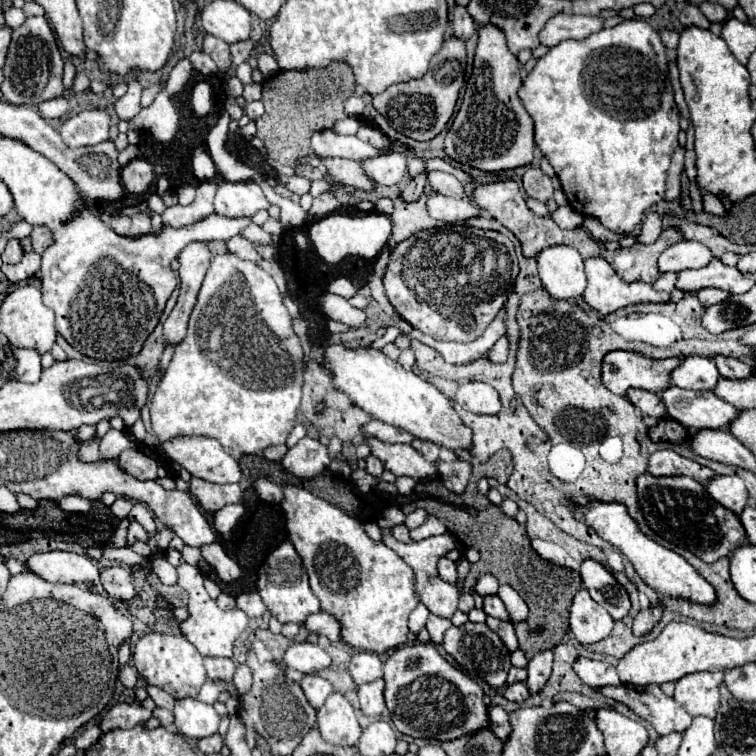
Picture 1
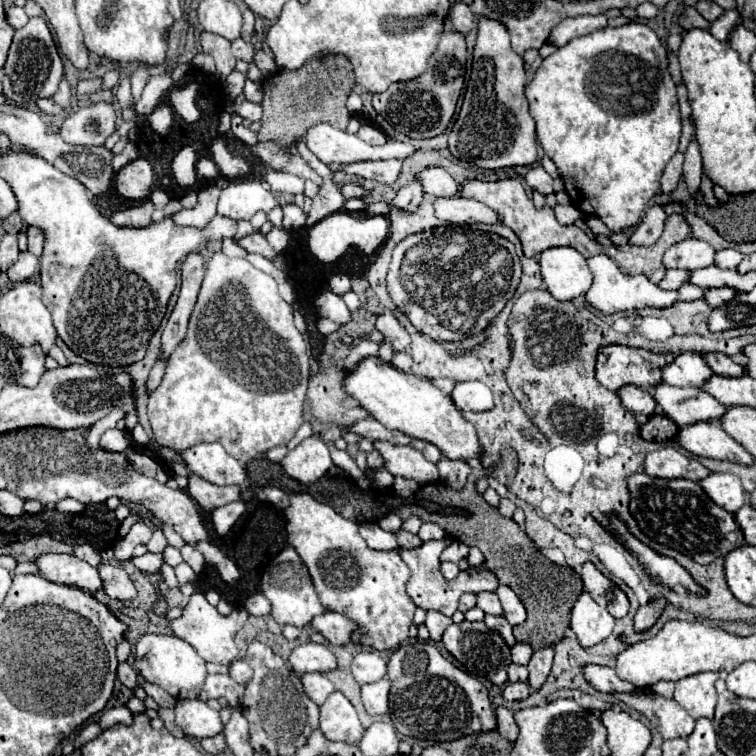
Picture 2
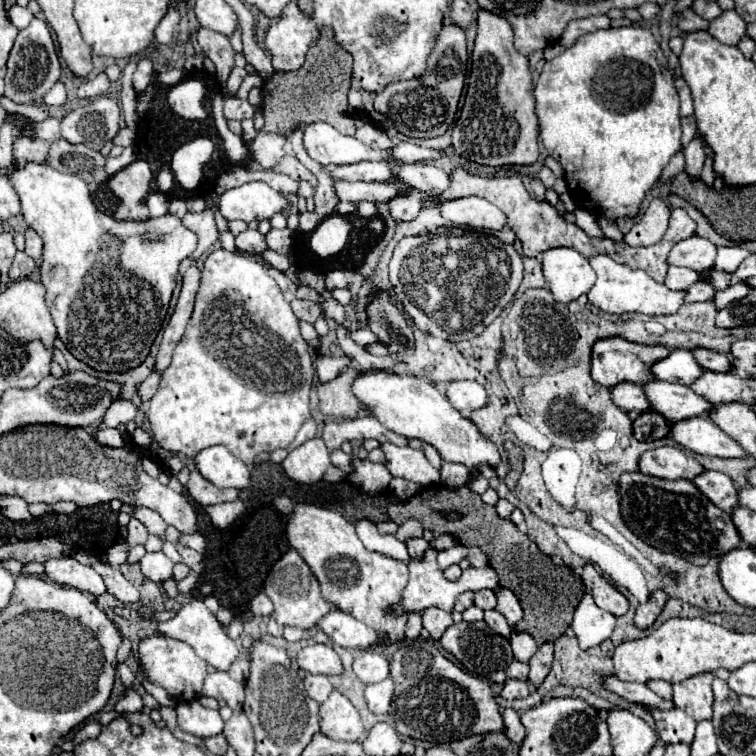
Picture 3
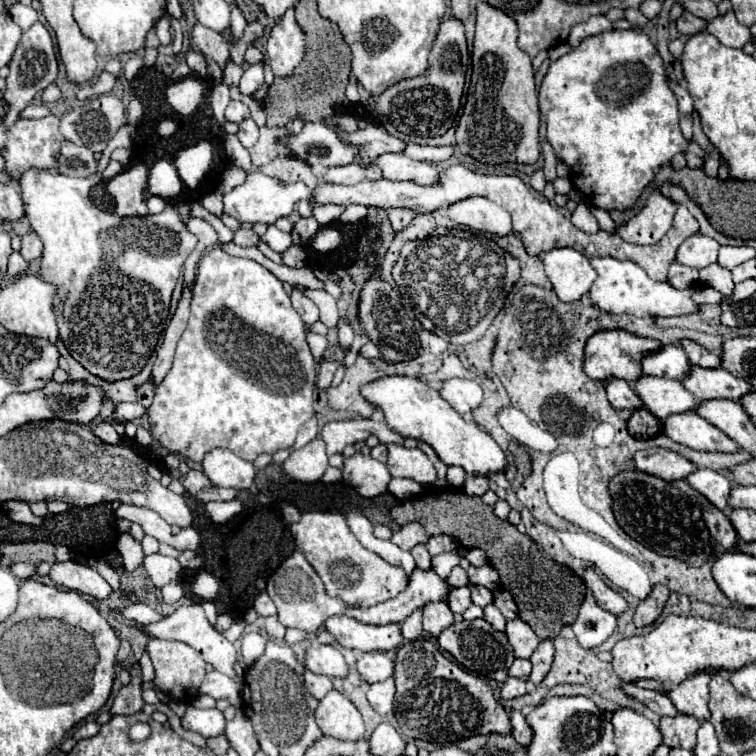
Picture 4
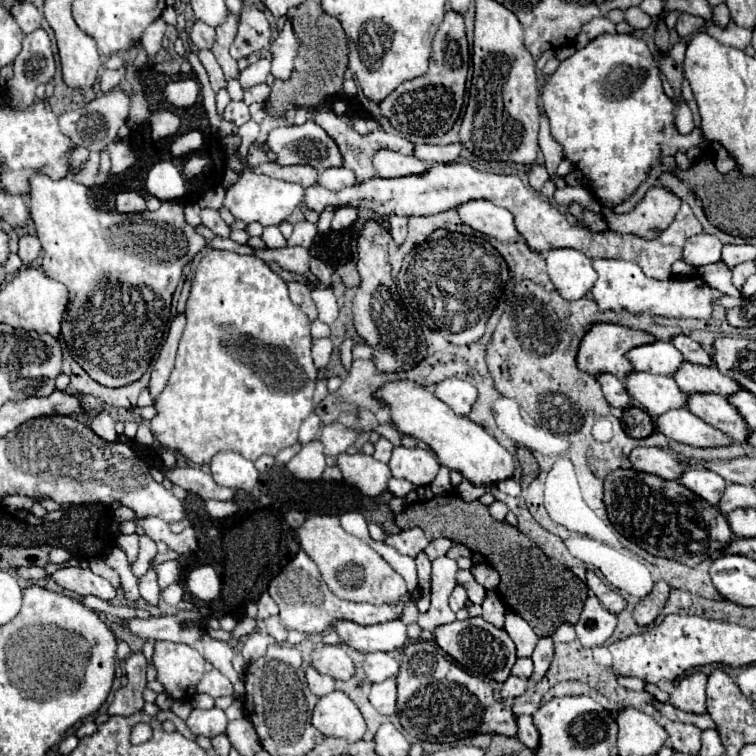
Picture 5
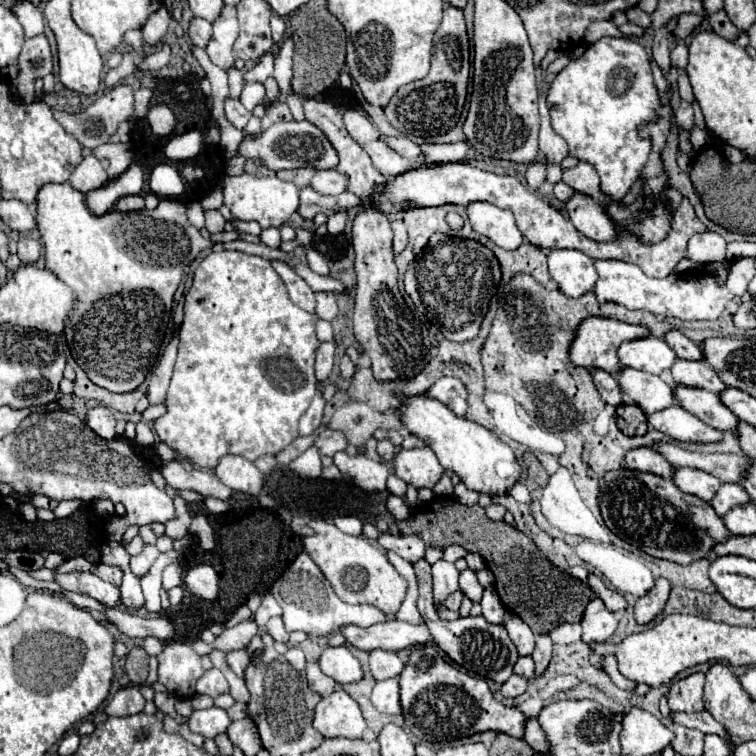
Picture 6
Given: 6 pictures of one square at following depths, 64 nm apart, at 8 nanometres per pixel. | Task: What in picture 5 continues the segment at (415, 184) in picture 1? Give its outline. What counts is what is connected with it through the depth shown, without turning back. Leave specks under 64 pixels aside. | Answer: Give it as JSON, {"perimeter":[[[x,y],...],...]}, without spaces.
{"perimeter":[[[390,216],[390,232],[396,246],[402,246],[406,240],[406,220],[404,216]]]}

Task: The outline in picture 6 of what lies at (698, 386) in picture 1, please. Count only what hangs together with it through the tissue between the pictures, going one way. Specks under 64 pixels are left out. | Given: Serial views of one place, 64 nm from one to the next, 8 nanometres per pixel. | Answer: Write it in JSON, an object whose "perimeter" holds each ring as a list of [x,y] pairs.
{"perimeter":[[[656,336],[626,340],[618,348],[618,360],[622,366],[644,370],[650,374],[660,374],[662,370],[670,368],[676,360],[672,348]]]}

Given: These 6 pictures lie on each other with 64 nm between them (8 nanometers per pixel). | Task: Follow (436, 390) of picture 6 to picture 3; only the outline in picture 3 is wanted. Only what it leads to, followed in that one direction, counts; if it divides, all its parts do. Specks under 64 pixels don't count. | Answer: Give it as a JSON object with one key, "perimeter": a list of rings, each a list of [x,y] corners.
{"perimeter":[[[456,380],[448,384],[446,398],[458,412],[468,416],[472,410],[478,410],[486,404],[486,390],[474,380]]]}

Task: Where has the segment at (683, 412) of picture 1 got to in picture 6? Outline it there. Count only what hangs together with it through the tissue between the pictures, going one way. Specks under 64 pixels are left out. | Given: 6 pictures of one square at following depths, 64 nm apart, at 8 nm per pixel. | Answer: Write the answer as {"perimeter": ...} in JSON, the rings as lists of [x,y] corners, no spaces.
{"perimeter":[[[622,368],[616,374],[620,390],[642,408],[644,414],[652,414],[666,406],[672,406],[676,398],[672,396],[672,386],[662,382],[658,376],[640,372],[634,368]]]}

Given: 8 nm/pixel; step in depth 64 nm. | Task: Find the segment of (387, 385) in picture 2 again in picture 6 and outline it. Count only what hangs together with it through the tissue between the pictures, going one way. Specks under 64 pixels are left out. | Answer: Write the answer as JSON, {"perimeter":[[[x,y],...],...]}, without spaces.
{"perimeter":[[[426,394],[406,400],[400,412],[402,412],[402,424],[412,434],[420,436],[424,444],[434,450],[440,464],[446,470],[458,474],[468,490],[488,494],[488,496],[504,496],[520,480],[522,466],[516,454],[488,428],[470,422],[466,418],[458,418],[442,402],[428,398]]]}

